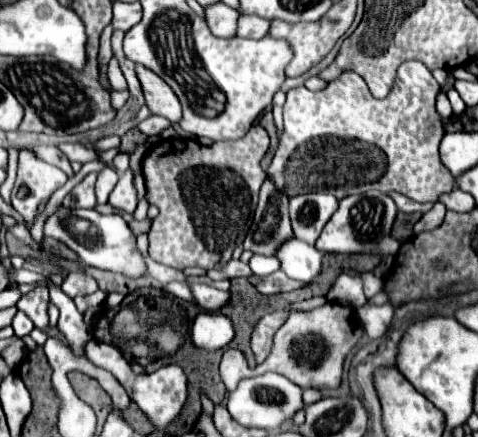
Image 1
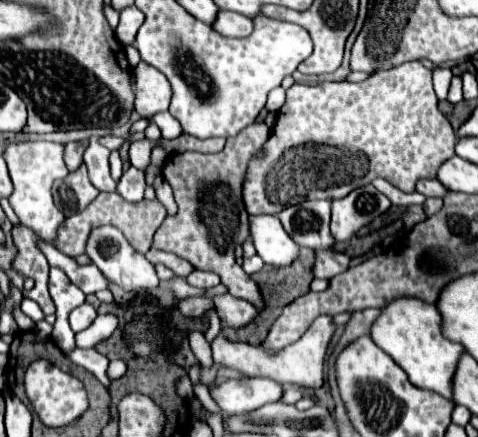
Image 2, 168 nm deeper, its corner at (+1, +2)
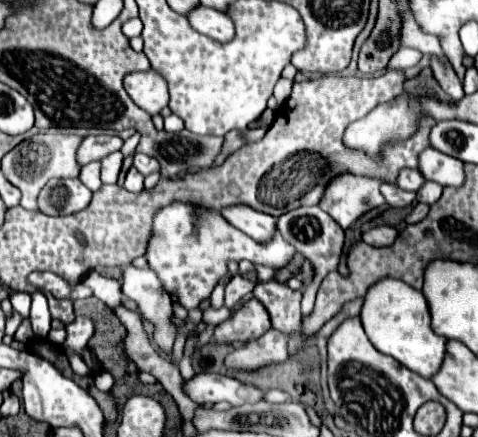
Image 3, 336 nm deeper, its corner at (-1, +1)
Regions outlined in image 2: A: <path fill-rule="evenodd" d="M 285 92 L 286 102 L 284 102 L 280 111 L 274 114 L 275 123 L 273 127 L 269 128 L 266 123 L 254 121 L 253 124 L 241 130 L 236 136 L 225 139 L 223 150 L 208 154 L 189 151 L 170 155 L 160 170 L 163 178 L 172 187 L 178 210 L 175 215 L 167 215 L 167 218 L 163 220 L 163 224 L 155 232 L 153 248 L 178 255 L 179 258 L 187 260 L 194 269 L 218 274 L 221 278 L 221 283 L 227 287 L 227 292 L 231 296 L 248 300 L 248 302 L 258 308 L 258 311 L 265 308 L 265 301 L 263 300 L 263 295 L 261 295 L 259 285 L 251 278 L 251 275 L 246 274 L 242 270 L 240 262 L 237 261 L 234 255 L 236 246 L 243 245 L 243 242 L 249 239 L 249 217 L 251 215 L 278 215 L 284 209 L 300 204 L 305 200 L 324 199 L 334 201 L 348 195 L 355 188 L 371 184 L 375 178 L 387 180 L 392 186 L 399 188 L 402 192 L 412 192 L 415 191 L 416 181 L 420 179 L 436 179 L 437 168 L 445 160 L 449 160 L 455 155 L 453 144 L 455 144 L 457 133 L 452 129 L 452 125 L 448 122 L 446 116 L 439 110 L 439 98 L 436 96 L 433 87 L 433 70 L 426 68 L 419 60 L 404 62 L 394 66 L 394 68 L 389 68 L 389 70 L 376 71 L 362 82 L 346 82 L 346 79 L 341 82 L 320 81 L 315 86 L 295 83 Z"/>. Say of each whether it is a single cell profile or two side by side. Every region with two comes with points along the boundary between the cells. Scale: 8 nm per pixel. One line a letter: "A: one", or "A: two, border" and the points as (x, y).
A: two, border (270, 128), (270, 135), (247, 162), (242, 180), (241, 200), (243, 208), (249, 216)

